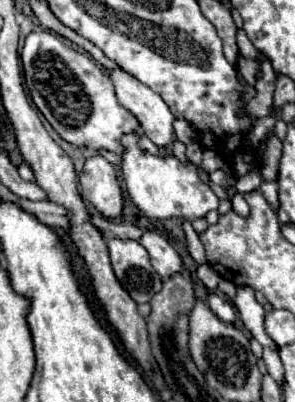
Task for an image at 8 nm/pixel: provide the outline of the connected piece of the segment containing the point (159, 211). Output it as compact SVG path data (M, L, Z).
M137 134L123 136L123 180L127 186L127 192L133 200L133 204L147 216L155 220L169 220L169 218L181 218L193 222L195 218L205 218L209 210L219 208L219 198L213 194L209 184L205 184L199 174L213 172L223 166L223 160L213 152L205 150L205 156L199 164L193 162L181 162L175 156L151 156L137 148Z

